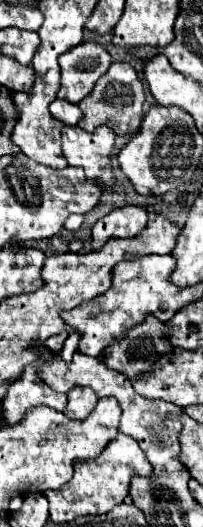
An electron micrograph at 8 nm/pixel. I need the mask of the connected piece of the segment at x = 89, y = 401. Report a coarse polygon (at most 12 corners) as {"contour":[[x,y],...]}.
{"contour":[[91,388],[67,392],[63,414],[71,420],[85,420],[97,404]]}

